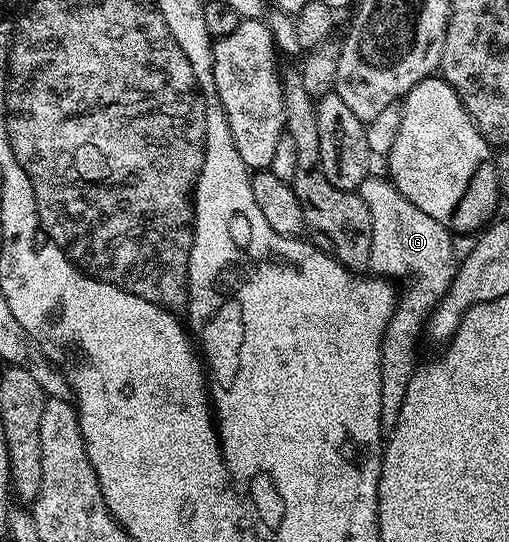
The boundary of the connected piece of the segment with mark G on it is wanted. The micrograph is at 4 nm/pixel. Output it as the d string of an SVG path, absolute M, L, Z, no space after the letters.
M371 173L356 191L368 204L372 218L369 272L373 276L395 279L406 271L418 271L418 279L405 292L401 292L381 341L381 427L383 432L390 433L399 418L408 383L418 365L418 339L421 333L423 336L431 311L450 290L458 260L453 253L453 233L432 215L425 214L411 201L404 199L392 181L382 177Z

